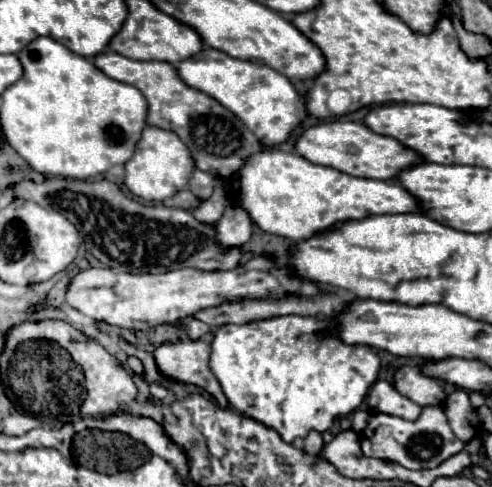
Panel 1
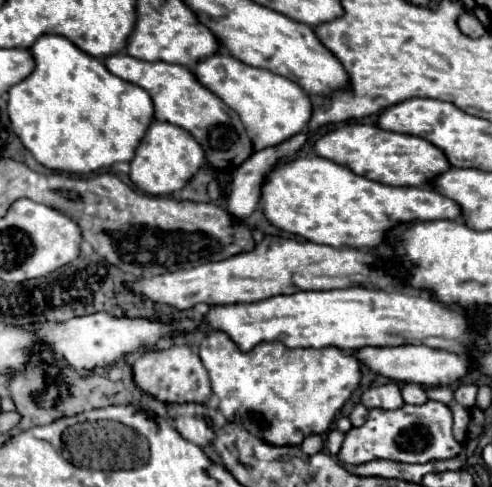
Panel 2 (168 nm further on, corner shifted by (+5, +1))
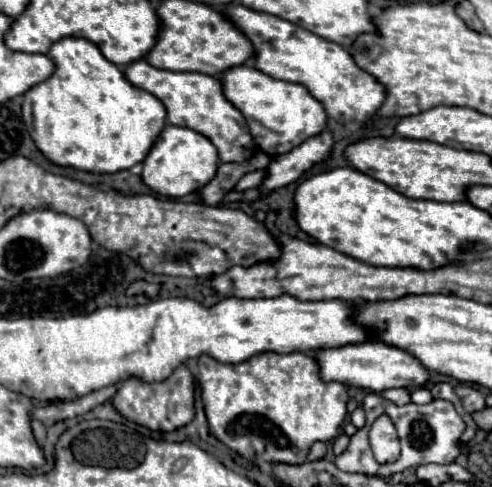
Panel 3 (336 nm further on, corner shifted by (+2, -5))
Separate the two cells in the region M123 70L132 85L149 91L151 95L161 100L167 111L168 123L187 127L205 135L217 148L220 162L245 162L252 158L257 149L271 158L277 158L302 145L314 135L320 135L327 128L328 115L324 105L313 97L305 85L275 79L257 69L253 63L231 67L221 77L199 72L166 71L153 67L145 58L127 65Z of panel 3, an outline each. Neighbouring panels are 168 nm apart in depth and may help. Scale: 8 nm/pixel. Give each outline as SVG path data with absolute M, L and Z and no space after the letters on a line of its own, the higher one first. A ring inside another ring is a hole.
M145 58L127 65L123 70L132 85L149 91L161 100L167 111L168 123L205 135L217 148L220 162L245 162L257 151L245 116L225 98L221 77L199 72L166 71L153 67Z
M253 63L231 67L221 76L224 95L245 116L257 149L271 158L285 155L327 128L328 115L320 103L300 83L290 83L266 75Z

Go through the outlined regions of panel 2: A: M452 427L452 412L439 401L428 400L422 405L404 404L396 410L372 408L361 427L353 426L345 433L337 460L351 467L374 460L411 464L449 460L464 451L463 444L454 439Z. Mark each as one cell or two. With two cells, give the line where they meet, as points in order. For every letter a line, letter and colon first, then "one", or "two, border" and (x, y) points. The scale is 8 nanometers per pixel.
A: one

